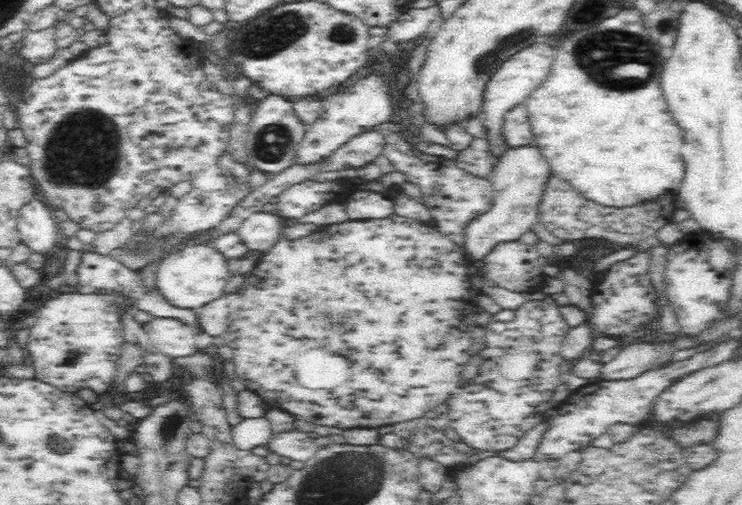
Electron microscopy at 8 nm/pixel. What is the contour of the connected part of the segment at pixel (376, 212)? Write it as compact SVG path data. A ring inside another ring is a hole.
M378 188L370 191L358 191L358 194L350 202L346 202L346 210L352 220L386 218L394 212L392 202L382 194L382 189ZM372 192L376 192L376 194L372 194Z

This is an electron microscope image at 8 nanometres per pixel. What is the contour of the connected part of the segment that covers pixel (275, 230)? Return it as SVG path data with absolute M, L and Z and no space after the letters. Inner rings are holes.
M270 210L256 211L240 221L234 231L242 242L256 253L272 246L272 242L280 234L282 224L286 222L278 214L272 214Z

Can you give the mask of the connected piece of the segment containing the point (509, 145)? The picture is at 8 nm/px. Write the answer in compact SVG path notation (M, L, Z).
M522 104L514 106L504 114L504 122L502 122L499 132L503 138L503 146L507 150L534 145L532 133L529 132L528 121L524 118L524 106Z

